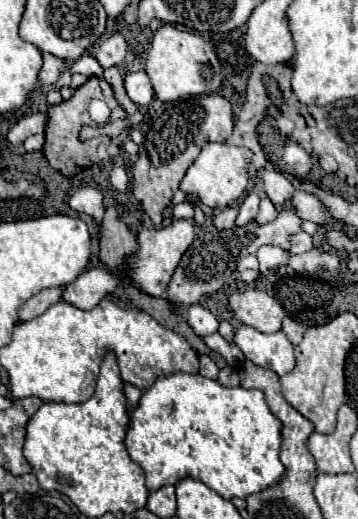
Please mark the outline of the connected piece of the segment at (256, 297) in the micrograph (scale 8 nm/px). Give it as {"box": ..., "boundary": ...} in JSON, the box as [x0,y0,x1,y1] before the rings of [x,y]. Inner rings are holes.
{"box":[229,286,285,332],"boundary":[[[239,286],[229,296],[229,306],[235,318],[259,332],[279,332],[285,318],[283,306],[255,286]]]}

